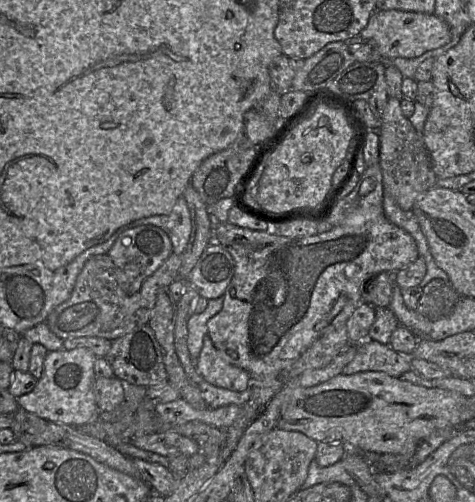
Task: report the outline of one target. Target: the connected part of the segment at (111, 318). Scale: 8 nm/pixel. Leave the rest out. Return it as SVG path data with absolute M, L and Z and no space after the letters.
M172 253L167 260L142 283L139 291L127 295L118 285L116 267L107 254L90 257L77 276L70 297L55 307L46 318L46 325L62 340L76 337L101 337L110 341L148 324L156 303L157 292L179 277L182 255Z

